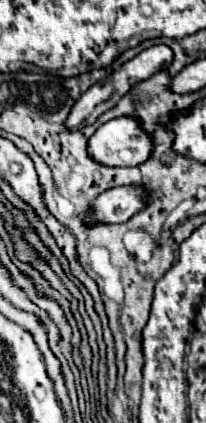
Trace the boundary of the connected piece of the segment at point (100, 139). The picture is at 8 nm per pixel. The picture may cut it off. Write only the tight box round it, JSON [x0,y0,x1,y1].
[89,117,153,167]

